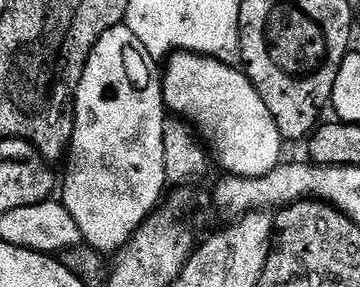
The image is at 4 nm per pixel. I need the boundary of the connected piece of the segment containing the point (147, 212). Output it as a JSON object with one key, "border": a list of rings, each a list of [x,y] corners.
{"border":[[[126,24],[105,32],[93,48],[75,93],[75,127],[71,145],[65,155],[67,175],[61,178],[61,201],[64,208],[77,220],[86,245],[97,248],[102,254],[114,255],[127,245],[139,225],[155,213],[159,197],[169,186],[165,172],[165,140],[163,123],[163,75],[160,63],[133,36]]]}

